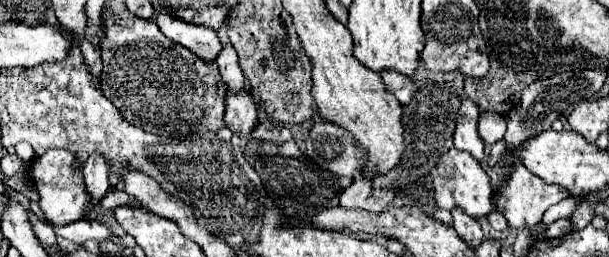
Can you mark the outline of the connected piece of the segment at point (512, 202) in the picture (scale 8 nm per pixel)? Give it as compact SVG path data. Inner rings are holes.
M515 162L511 178L507 182L499 184L497 194L499 196L499 212L503 212L507 226L509 228L523 228L527 226L527 222L533 222L533 226L537 226L537 222L541 220L541 216L545 214L545 210L553 204L559 204L561 200L569 198L569 192L565 188L559 188L555 184L545 184L541 178L537 178L533 172L525 170L525 166L521 166L519 162Z

